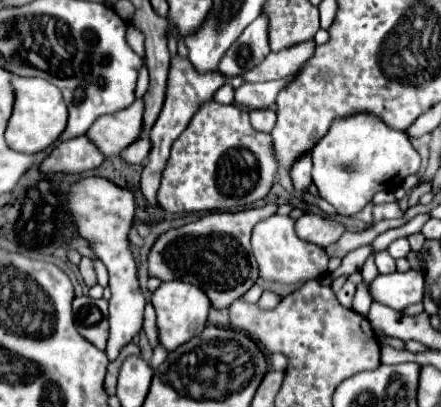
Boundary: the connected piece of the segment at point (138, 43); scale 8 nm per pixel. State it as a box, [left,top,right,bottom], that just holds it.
[127,24,145,56]

